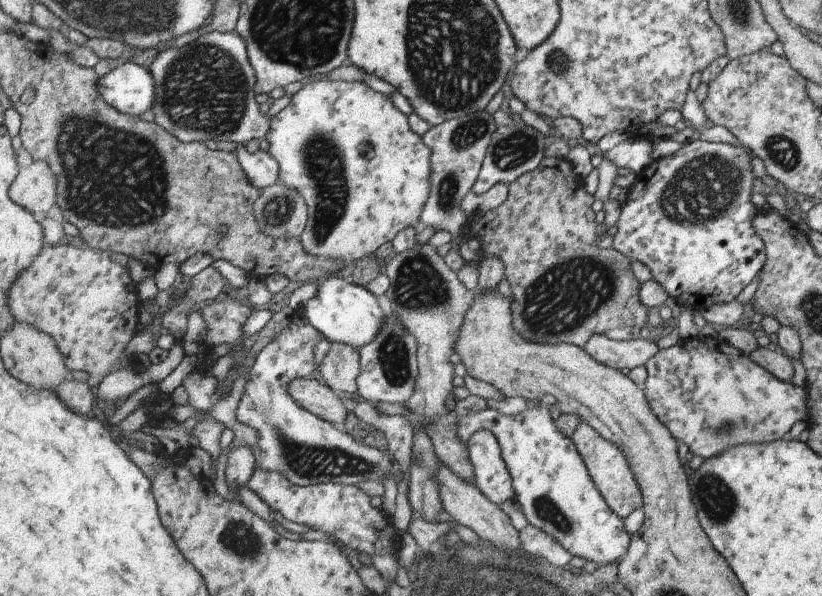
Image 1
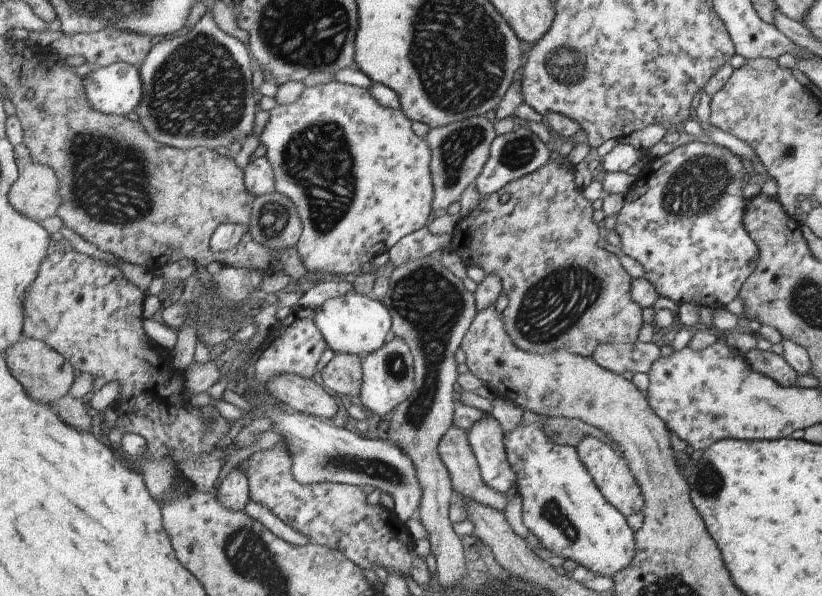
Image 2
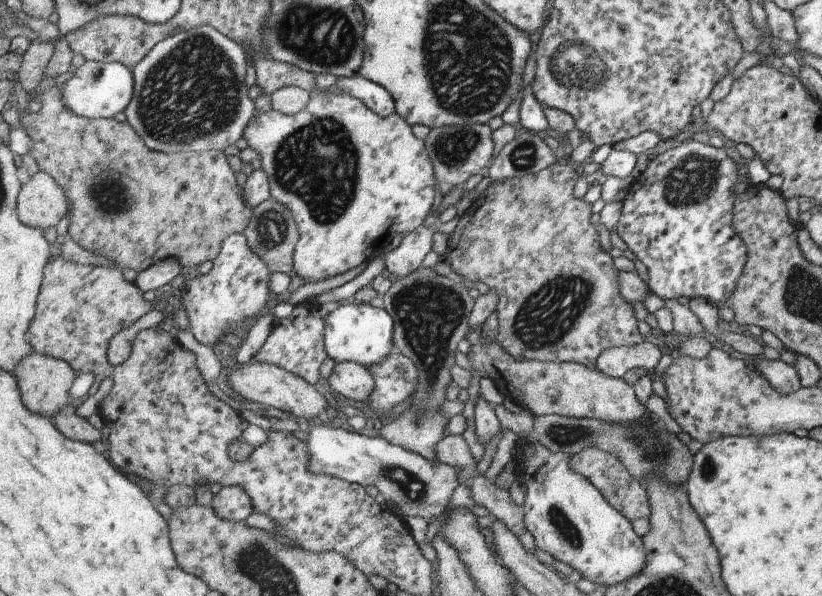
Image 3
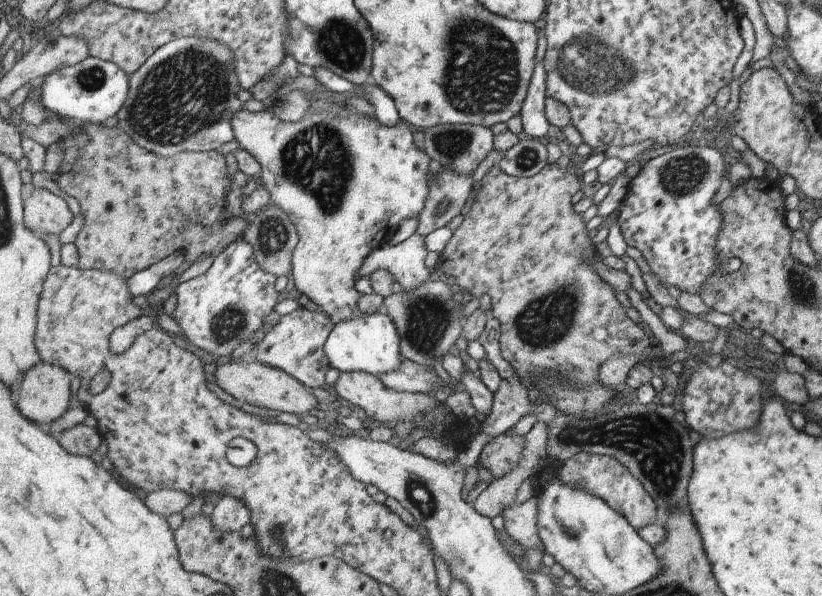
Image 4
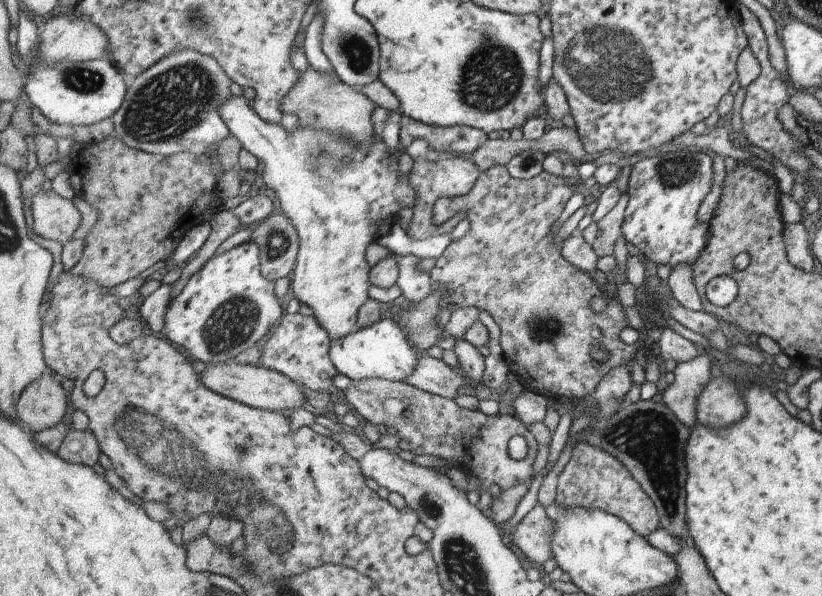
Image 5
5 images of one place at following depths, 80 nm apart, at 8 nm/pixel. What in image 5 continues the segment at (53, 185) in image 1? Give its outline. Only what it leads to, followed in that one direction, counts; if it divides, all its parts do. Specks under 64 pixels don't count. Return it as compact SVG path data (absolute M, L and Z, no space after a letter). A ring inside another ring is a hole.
M52 190L32 197L31 230L43 238L56 240L62 245L75 239L83 222L80 208Z

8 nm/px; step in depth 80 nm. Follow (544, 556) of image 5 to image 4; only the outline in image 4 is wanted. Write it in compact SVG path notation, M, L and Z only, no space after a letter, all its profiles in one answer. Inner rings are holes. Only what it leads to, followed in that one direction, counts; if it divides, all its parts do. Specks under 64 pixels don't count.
M534 495L521 504L512 504L502 512L501 516L504 518L505 530L519 546L547 553L540 535L537 496Z

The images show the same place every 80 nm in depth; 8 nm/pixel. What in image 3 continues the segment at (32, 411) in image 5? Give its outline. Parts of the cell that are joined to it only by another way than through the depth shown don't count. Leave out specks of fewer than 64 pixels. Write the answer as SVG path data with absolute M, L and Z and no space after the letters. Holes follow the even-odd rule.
M34 350L29 358L25 358L17 366L15 374L21 384L21 392L25 392L25 404L29 404L29 408L33 408L33 412L37 412L41 416L55 416L73 399L71 386L75 384L78 373L68 362L48 357Z

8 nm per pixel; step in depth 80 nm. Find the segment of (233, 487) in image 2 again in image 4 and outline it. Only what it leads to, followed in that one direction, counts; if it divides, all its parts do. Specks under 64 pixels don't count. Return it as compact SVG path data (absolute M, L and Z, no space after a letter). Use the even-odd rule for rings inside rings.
M225 495L216 504L210 519L218 531L241 532L247 524L250 524L251 511L234 495Z

